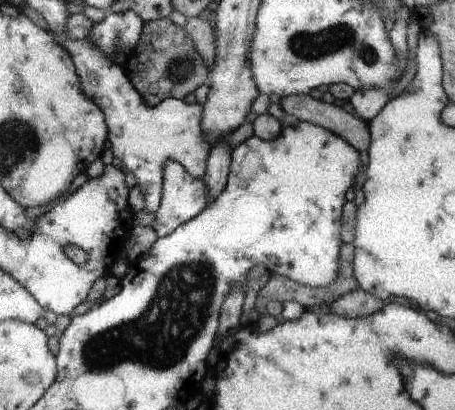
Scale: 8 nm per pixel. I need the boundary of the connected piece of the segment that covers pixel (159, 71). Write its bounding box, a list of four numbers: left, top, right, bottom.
[122,17,210,107]

